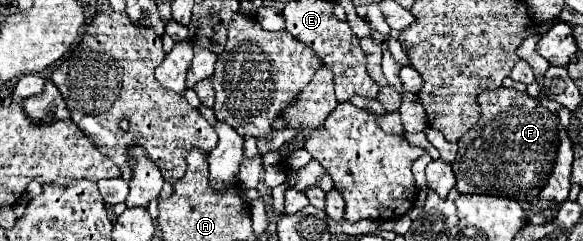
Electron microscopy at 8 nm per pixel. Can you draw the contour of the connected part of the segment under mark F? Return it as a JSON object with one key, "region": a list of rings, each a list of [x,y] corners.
{"region":[[[496,88],[496,90],[484,90],[478,96],[478,104],[482,108],[482,116],[474,128],[470,128],[460,140],[458,140],[458,156],[452,164],[456,174],[456,188],[462,194],[492,194],[492,196],[504,196],[512,198],[516,202],[532,202],[538,198],[540,190],[546,186],[554,162],[556,152],[560,146],[558,138],[558,122],[556,114],[548,108],[542,108],[538,98],[528,96],[526,92],[518,92],[514,88]]]}

